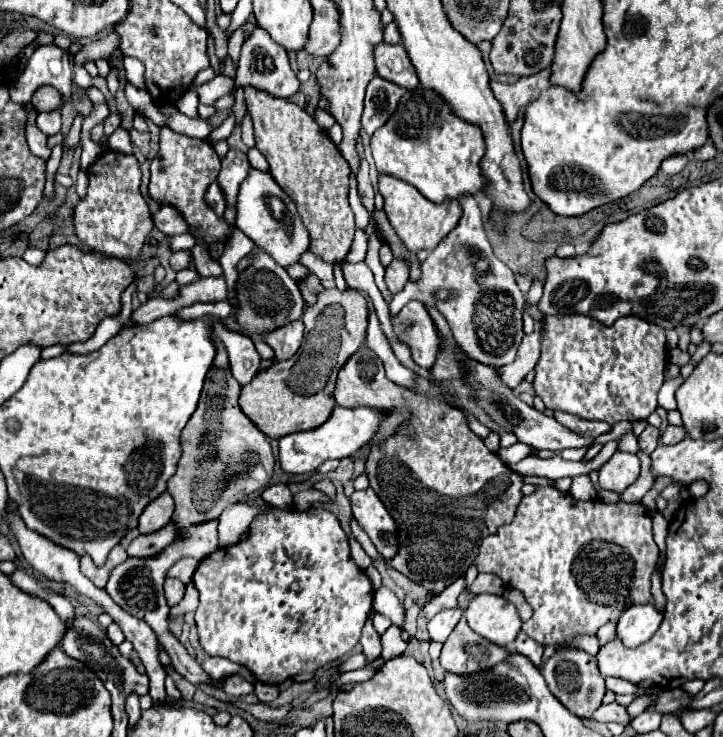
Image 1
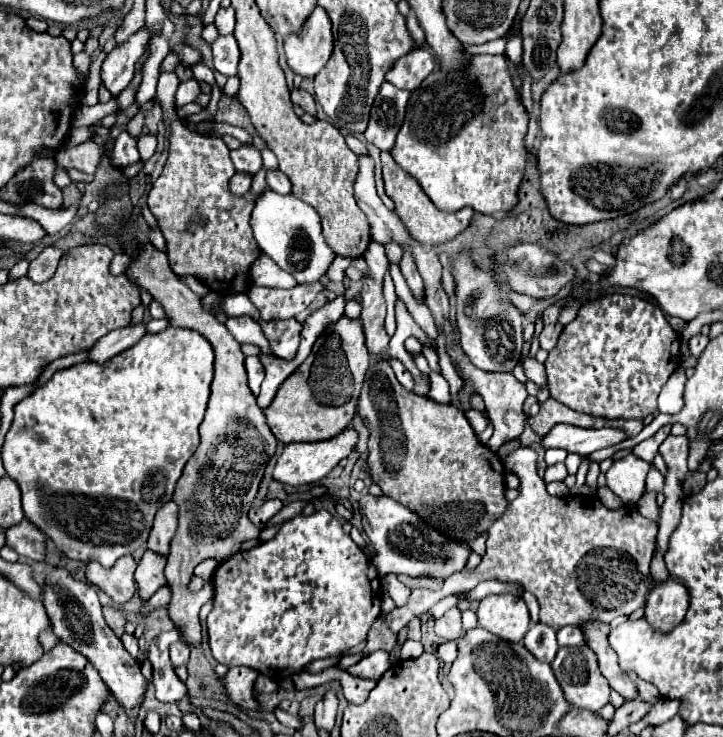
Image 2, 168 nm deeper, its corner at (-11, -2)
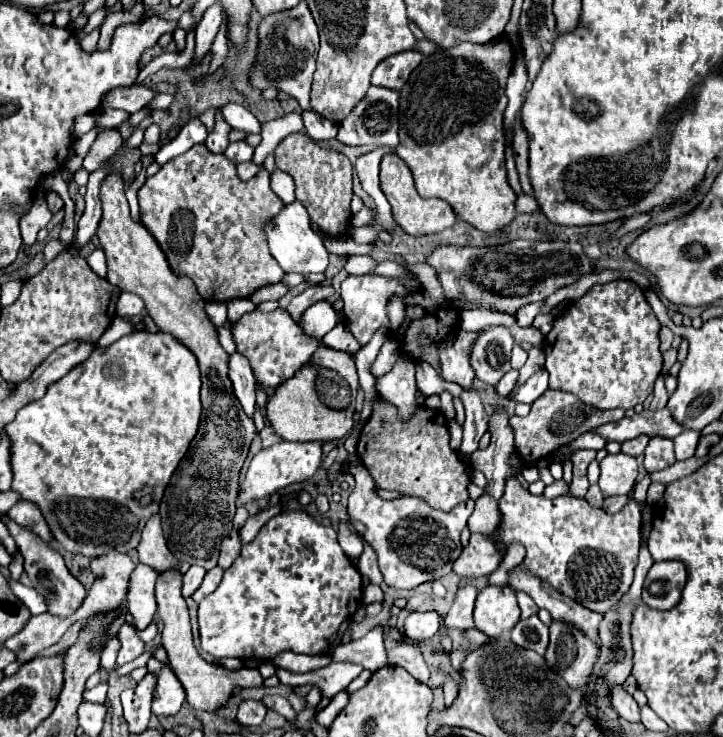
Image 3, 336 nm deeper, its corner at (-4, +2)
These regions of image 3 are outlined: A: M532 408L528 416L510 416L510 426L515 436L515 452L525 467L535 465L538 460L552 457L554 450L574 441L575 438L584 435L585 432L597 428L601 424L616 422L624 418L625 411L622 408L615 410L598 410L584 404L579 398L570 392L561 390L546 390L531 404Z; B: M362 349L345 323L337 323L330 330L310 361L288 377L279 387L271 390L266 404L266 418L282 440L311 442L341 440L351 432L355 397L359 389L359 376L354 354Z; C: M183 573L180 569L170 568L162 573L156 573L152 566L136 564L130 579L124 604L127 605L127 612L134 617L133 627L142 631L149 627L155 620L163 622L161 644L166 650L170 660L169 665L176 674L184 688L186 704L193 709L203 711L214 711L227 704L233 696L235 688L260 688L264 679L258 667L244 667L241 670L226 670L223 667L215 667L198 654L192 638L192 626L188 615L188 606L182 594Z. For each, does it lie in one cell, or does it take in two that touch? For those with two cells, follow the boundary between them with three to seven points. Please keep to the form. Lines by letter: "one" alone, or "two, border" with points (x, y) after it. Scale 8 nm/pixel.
A: one
B: two, border (322, 343), (350, 351), (353, 354)
C: two, border (159, 573), (154, 585), (155, 617), (157, 619)

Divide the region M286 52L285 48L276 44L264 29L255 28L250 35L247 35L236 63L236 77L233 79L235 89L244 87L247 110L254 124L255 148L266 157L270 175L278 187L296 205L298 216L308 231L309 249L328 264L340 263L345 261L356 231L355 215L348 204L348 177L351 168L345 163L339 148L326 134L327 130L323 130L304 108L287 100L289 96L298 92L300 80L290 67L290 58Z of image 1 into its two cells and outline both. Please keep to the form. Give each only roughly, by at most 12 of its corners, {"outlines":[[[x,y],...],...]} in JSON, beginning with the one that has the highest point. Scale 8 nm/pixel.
{"outlines":[[[264,29],[247,35],[235,89],[275,98],[296,94],[300,80],[285,48]],[[243,89],[309,249],[345,261],[349,164],[304,108]]]}

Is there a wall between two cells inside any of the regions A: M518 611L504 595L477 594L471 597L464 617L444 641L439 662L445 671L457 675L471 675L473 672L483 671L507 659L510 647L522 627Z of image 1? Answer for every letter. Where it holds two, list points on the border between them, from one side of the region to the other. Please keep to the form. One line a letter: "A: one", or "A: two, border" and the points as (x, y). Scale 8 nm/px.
A: two, border (464, 616), (473, 631), (496, 644), (509, 648)

